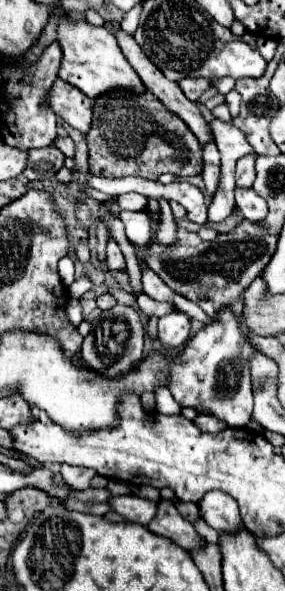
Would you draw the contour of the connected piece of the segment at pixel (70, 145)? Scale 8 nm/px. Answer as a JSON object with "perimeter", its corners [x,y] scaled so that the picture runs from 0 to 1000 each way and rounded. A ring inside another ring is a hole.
{"perimeter":[[[196,232],[189,249],[204,249],[232,266],[260,266],[260,239],[246,232]]]}

